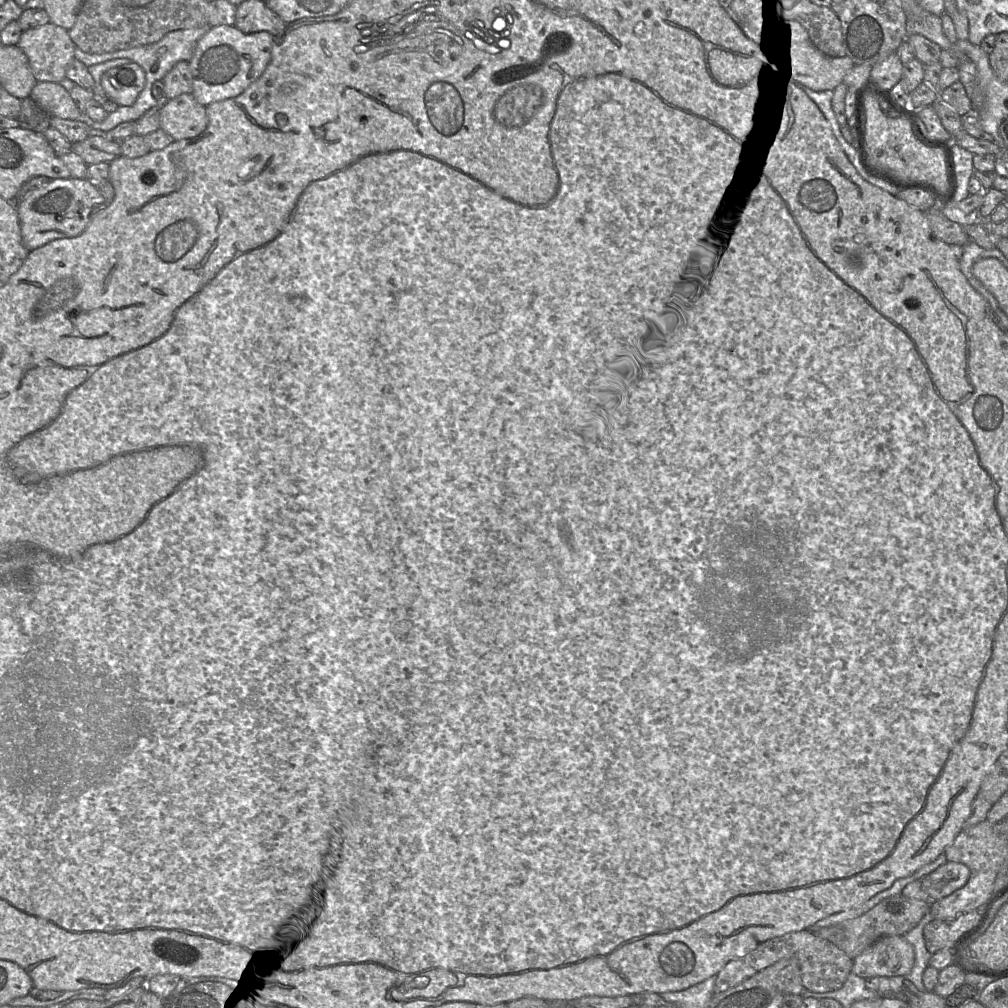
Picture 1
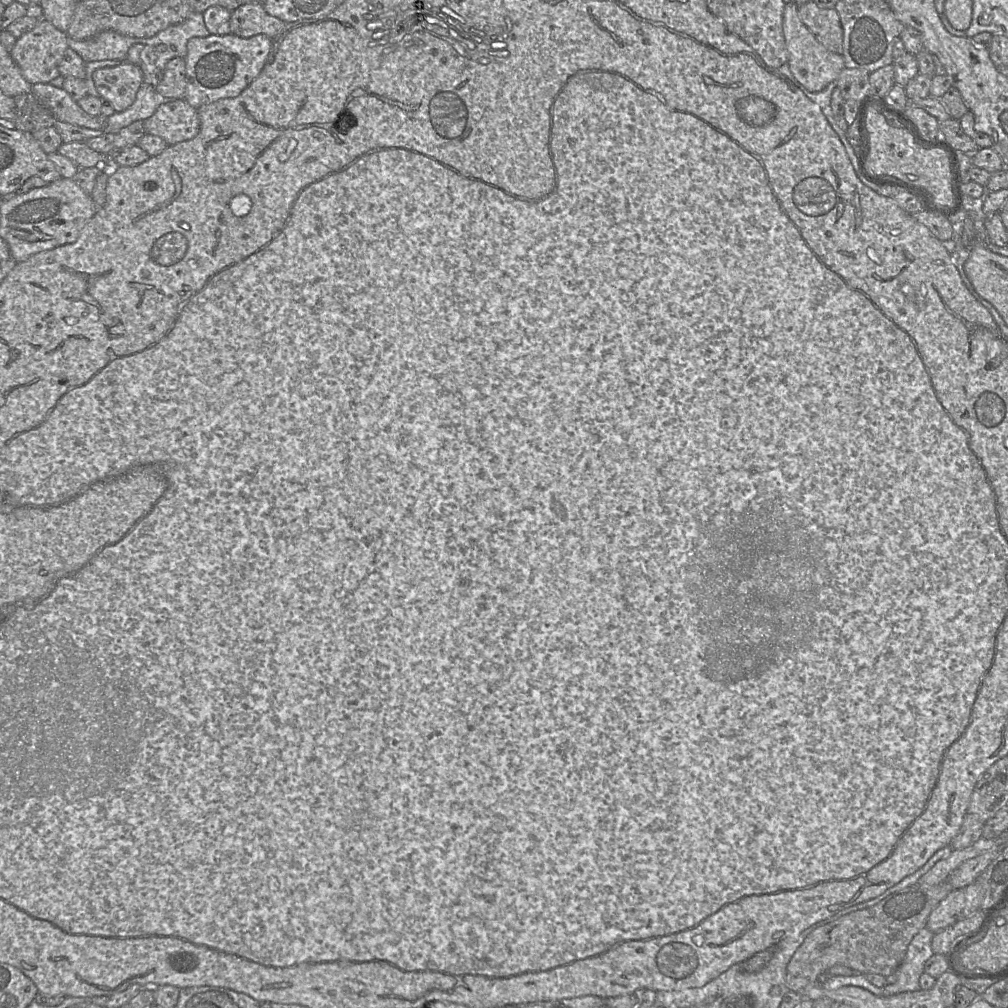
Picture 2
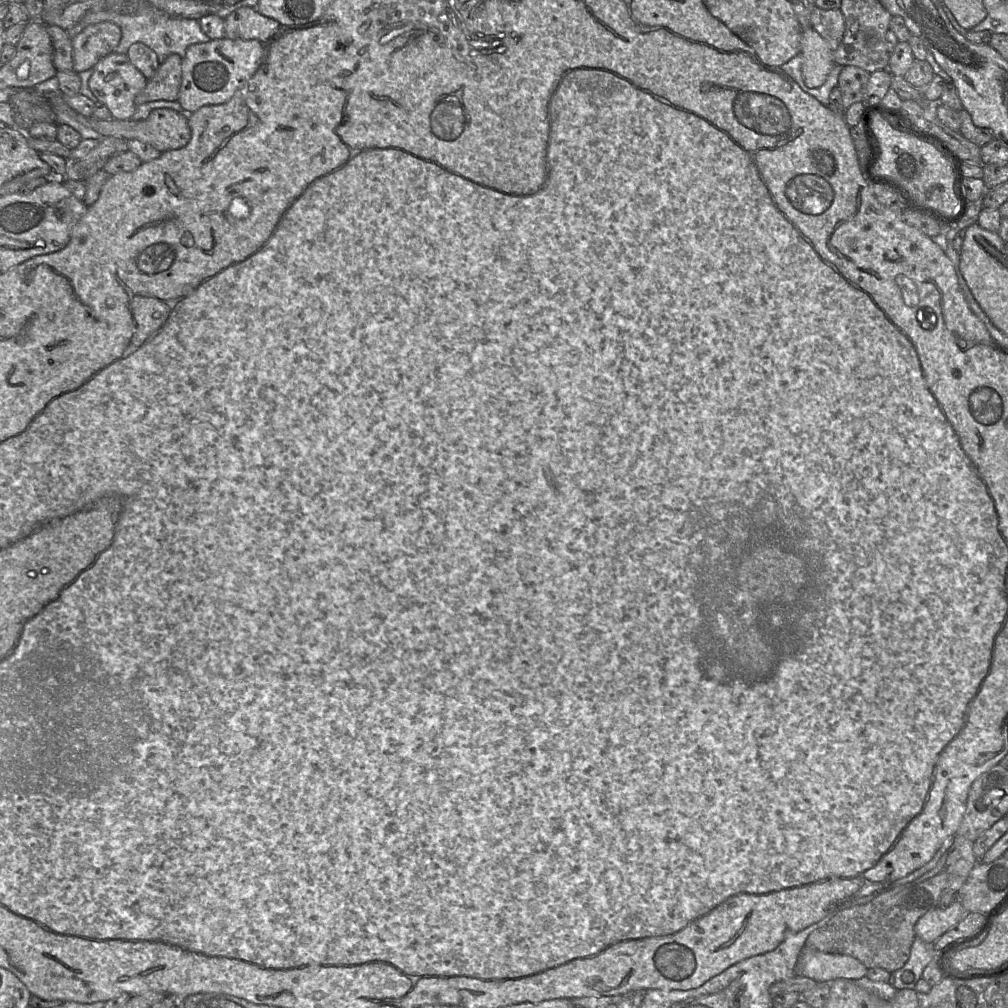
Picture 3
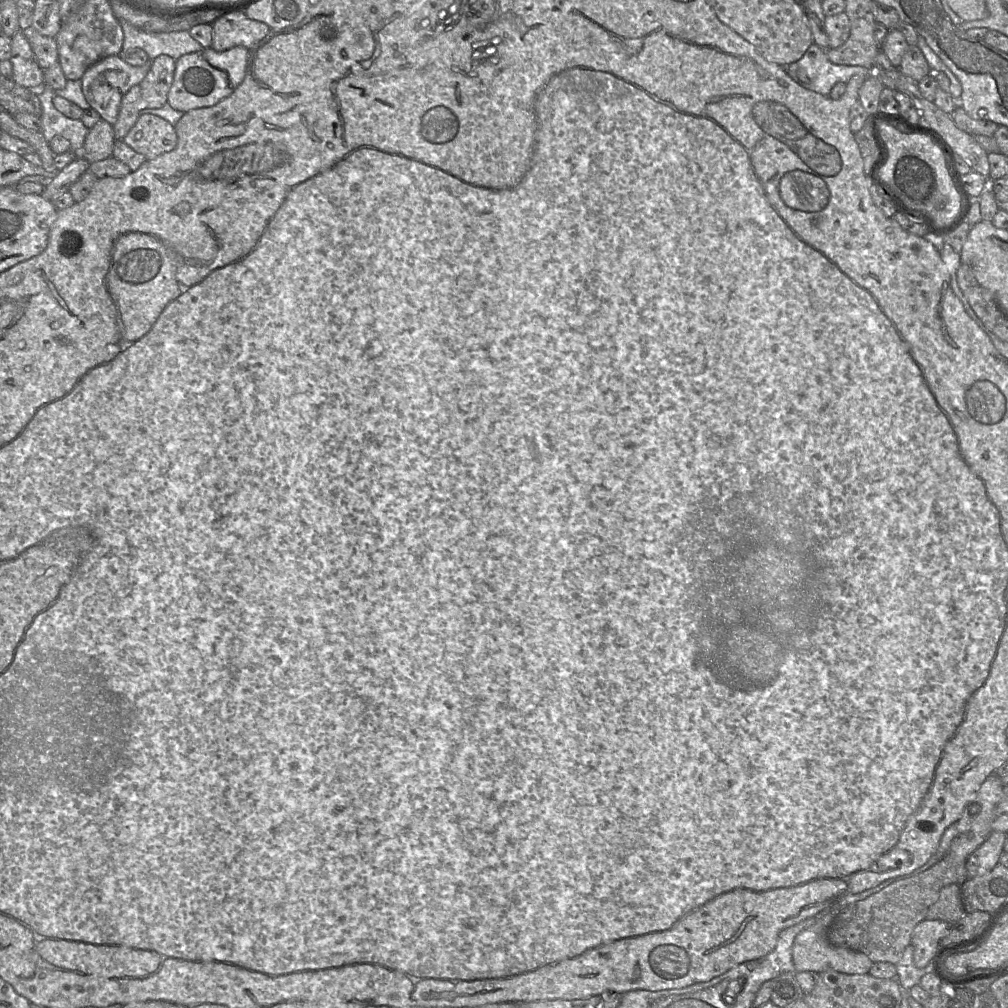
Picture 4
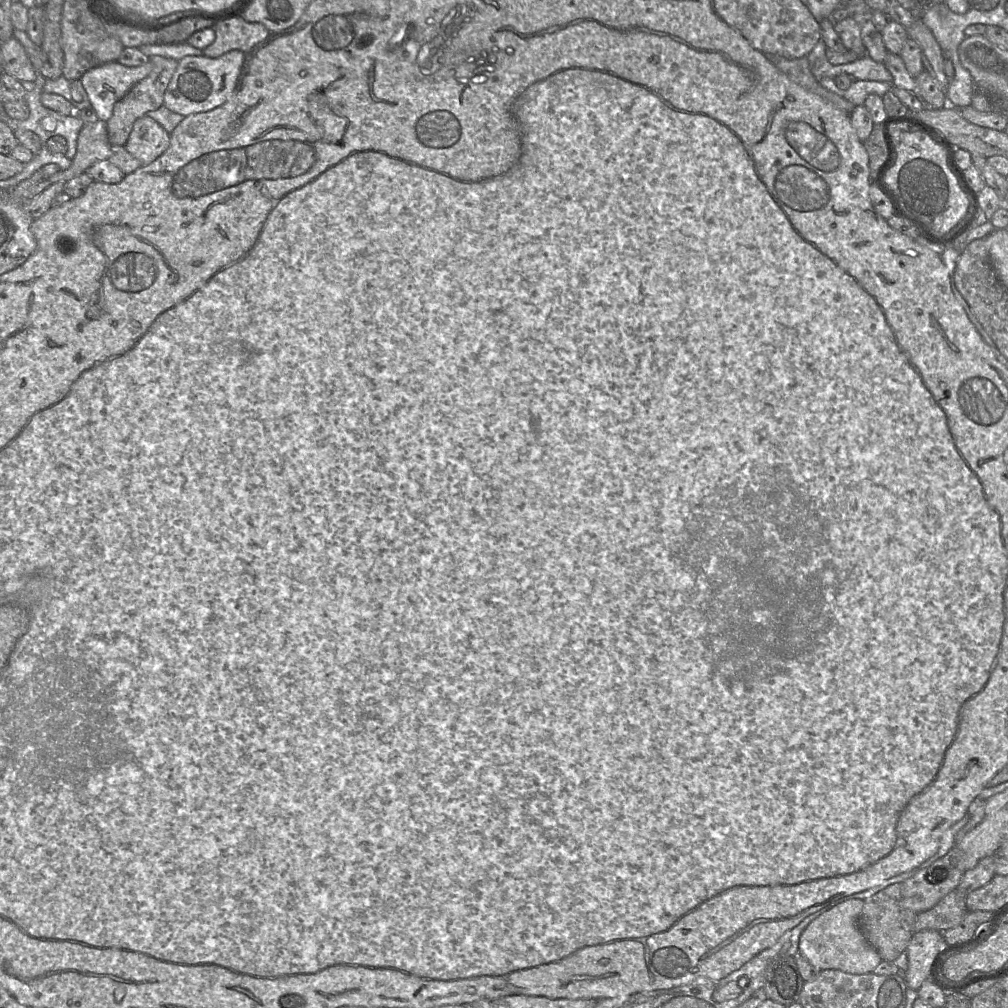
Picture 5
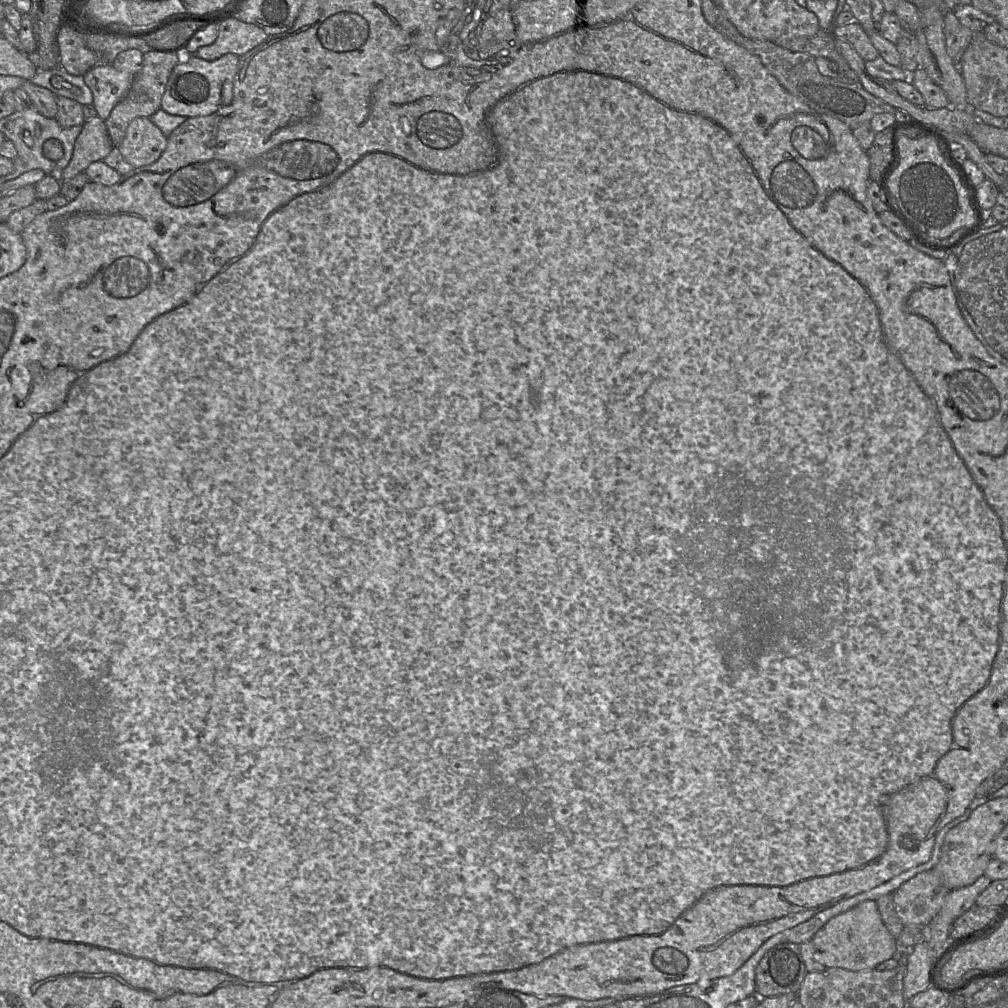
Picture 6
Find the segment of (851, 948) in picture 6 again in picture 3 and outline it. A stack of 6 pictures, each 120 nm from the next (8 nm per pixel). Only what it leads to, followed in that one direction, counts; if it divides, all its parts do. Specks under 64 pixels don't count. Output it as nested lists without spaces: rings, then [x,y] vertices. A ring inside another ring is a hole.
[[[803,947],[797,962],[797,975],[809,977],[816,982],[830,982],[838,978],[857,980],[868,968],[852,956],[824,953]]]

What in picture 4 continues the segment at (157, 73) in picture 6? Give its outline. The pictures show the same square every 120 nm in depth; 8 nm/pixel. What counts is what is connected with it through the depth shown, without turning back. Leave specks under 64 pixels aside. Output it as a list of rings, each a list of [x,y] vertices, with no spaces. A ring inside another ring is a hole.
[[[165,54],[159,55],[152,60],[151,69],[144,79],[124,95],[113,125],[116,140],[122,140],[128,134],[143,109],[161,108],[167,103],[175,66],[175,59]]]

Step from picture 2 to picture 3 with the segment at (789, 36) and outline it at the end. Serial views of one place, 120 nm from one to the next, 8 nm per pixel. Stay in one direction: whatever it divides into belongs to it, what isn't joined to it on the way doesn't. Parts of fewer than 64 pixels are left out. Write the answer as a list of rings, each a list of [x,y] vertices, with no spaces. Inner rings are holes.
[[[811,27],[804,28],[801,36],[802,77],[808,88],[824,84],[835,61],[827,42]]]

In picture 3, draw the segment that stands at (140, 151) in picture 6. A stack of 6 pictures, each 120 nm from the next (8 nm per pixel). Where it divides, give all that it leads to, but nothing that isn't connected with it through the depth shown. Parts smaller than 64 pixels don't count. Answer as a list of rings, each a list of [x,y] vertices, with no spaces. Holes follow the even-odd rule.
[[[60,91],[42,95],[44,95],[49,101],[54,112],[55,108],[62,109],[63,111],[67,112],[69,116],[76,119],[81,124],[85,125],[86,127],[91,127],[97,131],[102,136],[102,138],[116,137],[126,140],[137,139],[154,147],[160,152],[166,152],[168,150],[175,150],[185,147],[191,139],[191,129],[188,123],[187,113],[177,112],[169,108],[158,108],[154,109],[144,120],[116,120],[113,118],[109,120],[98,120],[92,117],[85,117],[70,108],[66,104],[64,96]]]

